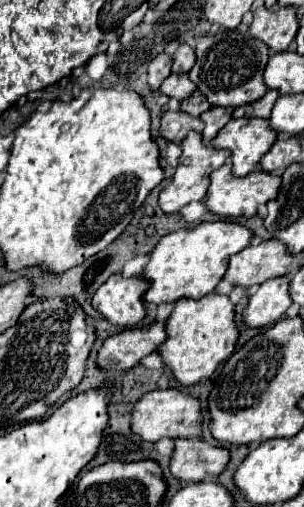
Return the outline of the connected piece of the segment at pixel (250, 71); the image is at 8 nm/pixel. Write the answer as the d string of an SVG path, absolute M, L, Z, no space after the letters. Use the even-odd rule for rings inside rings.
M227 31L221 35L207 35L197 39L197 61L189 71L189 79L207 97L209 105L239 107L261 99L267 93L263 83L263 69L269 59L269 49L259 39Z

